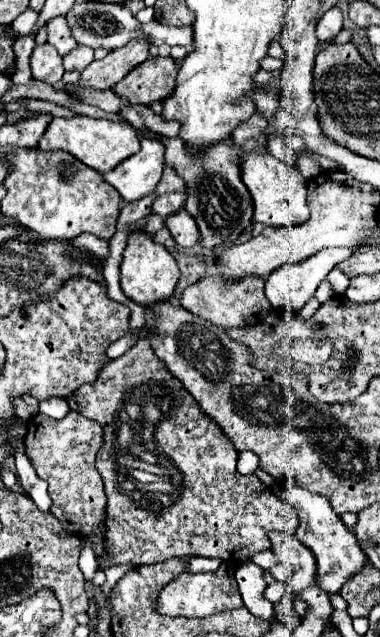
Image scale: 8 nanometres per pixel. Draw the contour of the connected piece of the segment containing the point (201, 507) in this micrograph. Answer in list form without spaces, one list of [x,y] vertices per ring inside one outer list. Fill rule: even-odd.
[[[141,338],[131,350],[127,350],[121,358],[109,362],[103,366],[103,370],[99,372],[99,378],[93,382],[93,384],[83,384],[71,398],[69,398],[69,404],[71,404],[71,410],[83,414],[85,418],[89,420],[95,420],[103,430],[105,430],[105,444],[101,446],[101,450],[97,452],[97,470],[103,478],[103,484],[105,484],[105,494],[107,494],[107,520],[105,520],[105,528],[107,528],[107,554],[111,556],[109,558],[109,566],[121,566],[121,564],[129,564],[129,566],[147,566],[147,564],[157,564],[157,562],[163,562],[171,556],[207,556],[207,558],[221,558],[221,560],[237,560],[237,562],[243,562],[247,558],[251,558],[253,554],[257,552],[263,552],[263,550],[269,550],[271,544],[269,544],[269,532],[271,530],[279,530],[279,532],[287,532],[287,534],[295,534],[295,528],[299,528],[299,518],[297,518],[297,512],[295,508],[283,500],[283,498],[275,498],[267,486],[261,484],[261,480],[257,476],[241,476],[235,468],[237,464],[237,450],[233,448],[231,440],[223,434],[223,430],[211,420],[207,418],[199,406],[193,402],[193,396],[183,388],[183,384],[179,380],[175,380],[171,376],[171,372],[167,372],[167,366],[155,356],[155,352],[151,350],[149,346],[149,338]],[[115,450],[135,450],[141,460],[141,466],[139,470],[141,472],[147,472],[147,474],[155,474],[159,476],[159,480],[155,482],[143,482],[143,480],[137,480],[135,478],[135,472],[137,470],[131,470],[125,472],[121,470],[121,466],[115,468]]]

